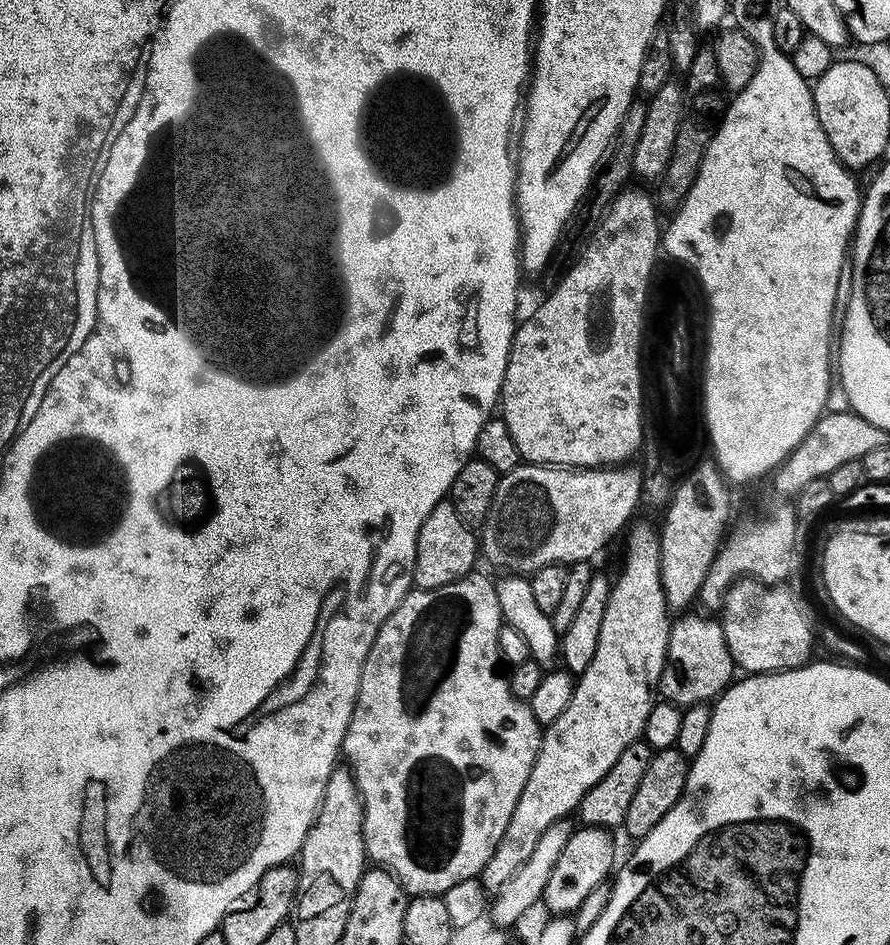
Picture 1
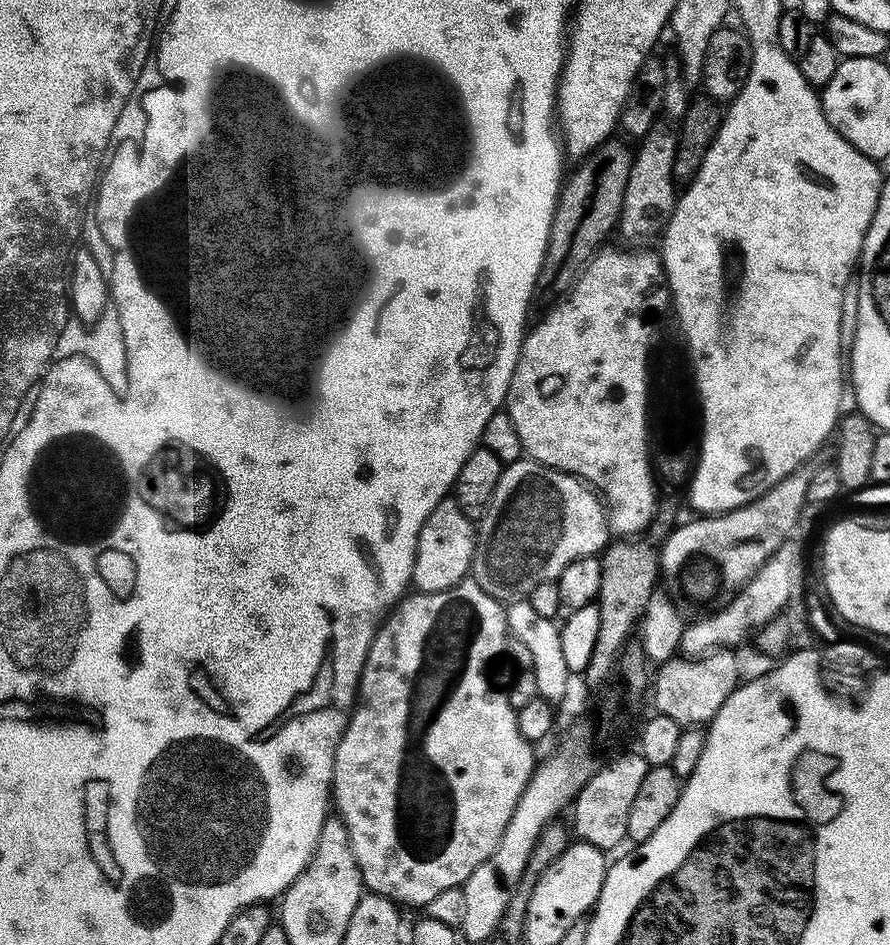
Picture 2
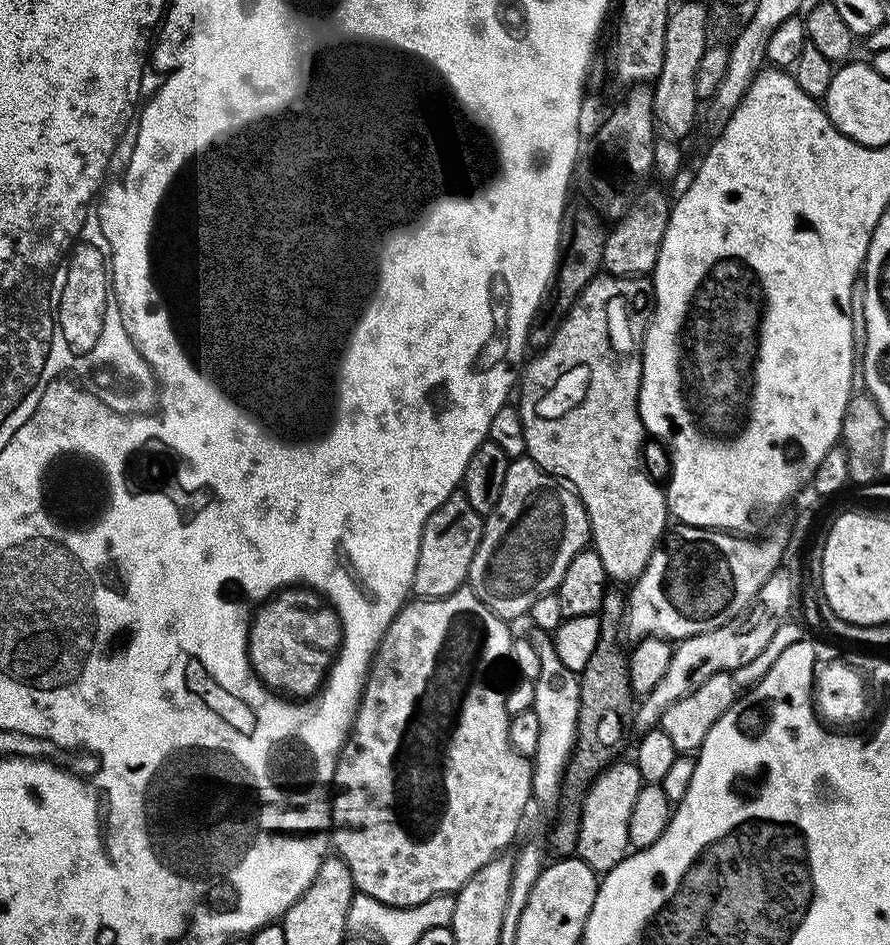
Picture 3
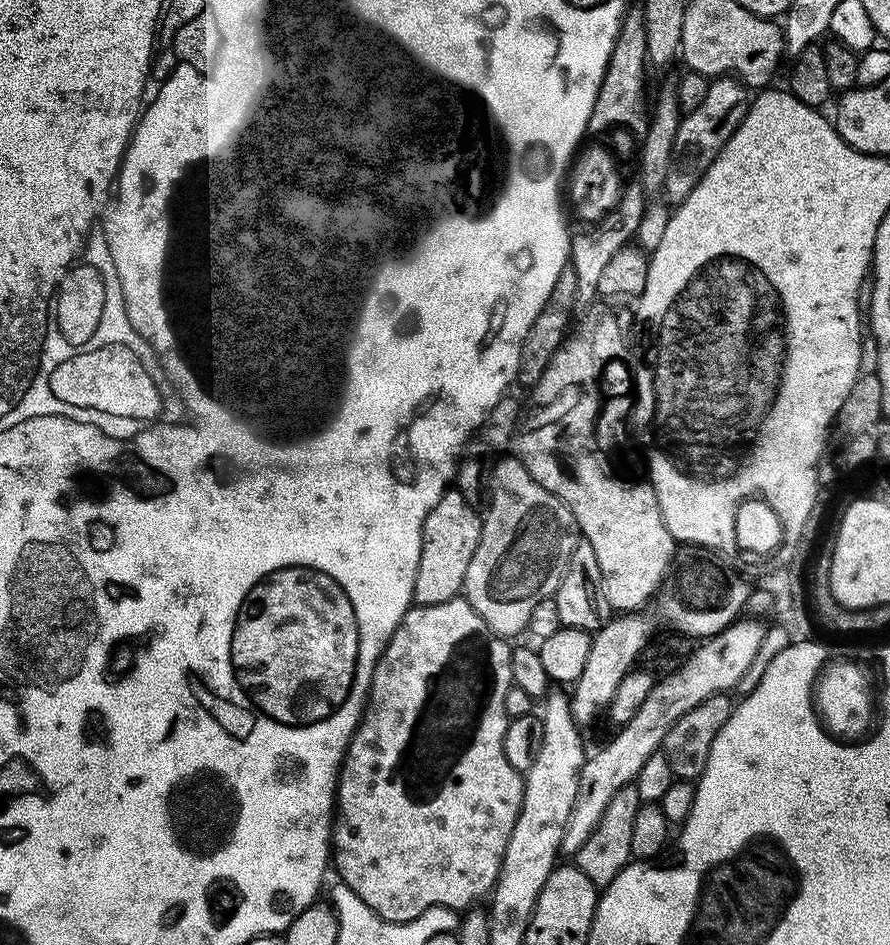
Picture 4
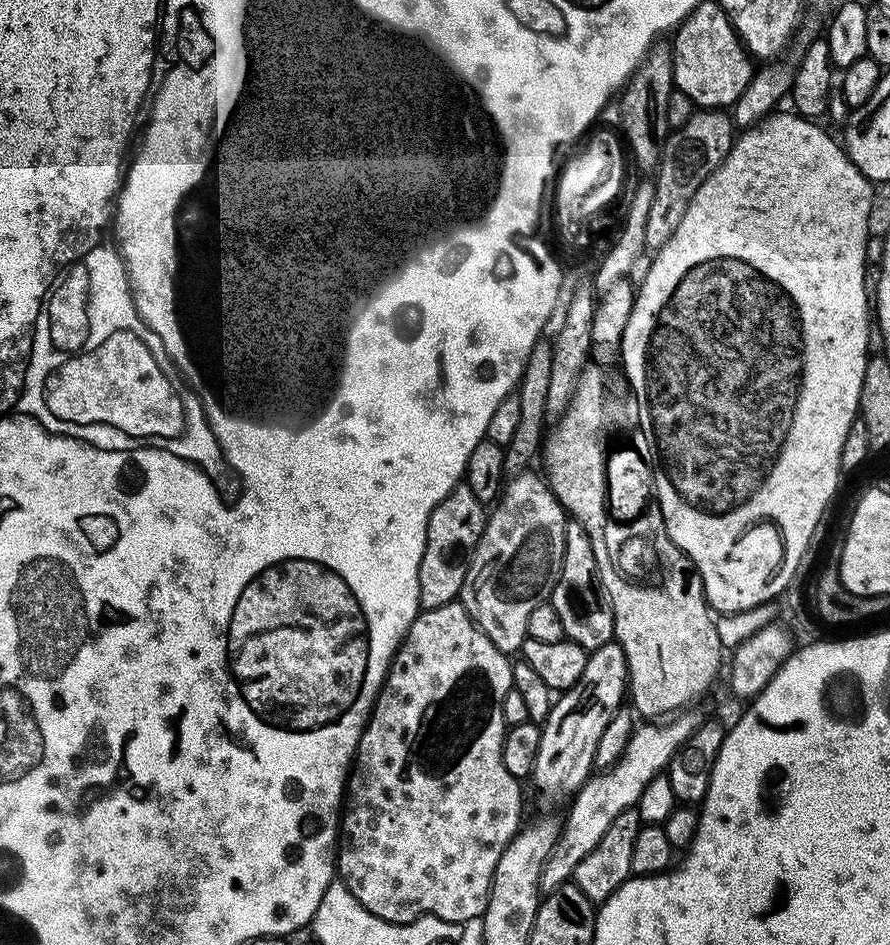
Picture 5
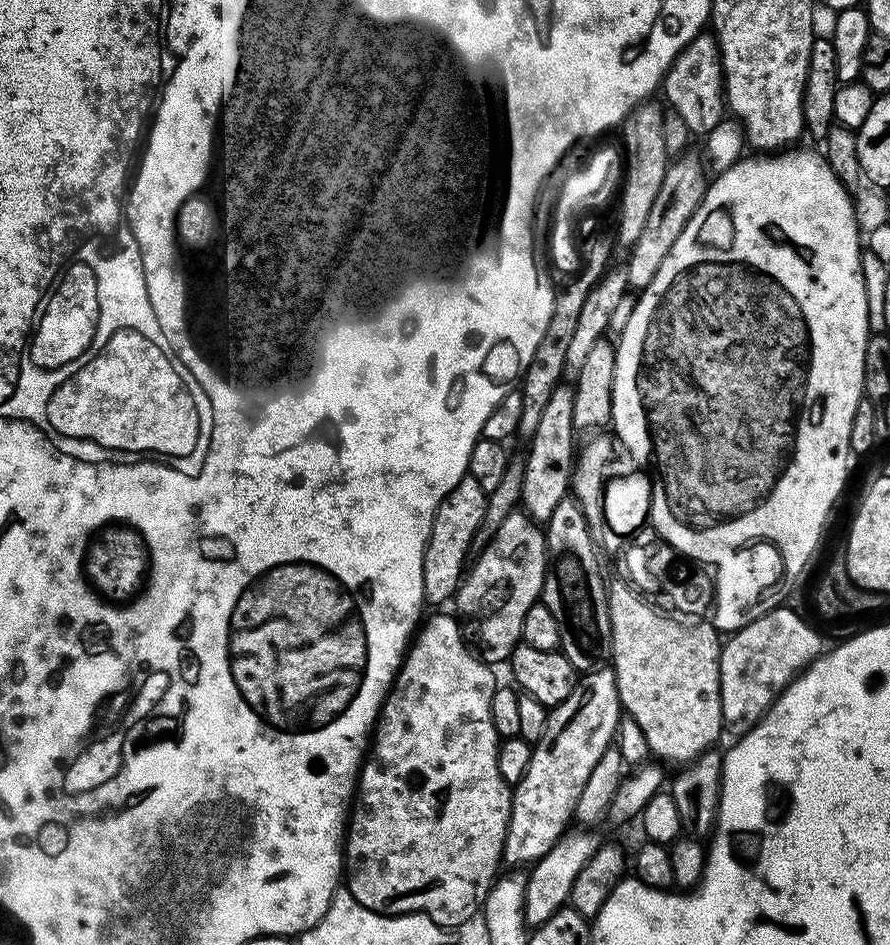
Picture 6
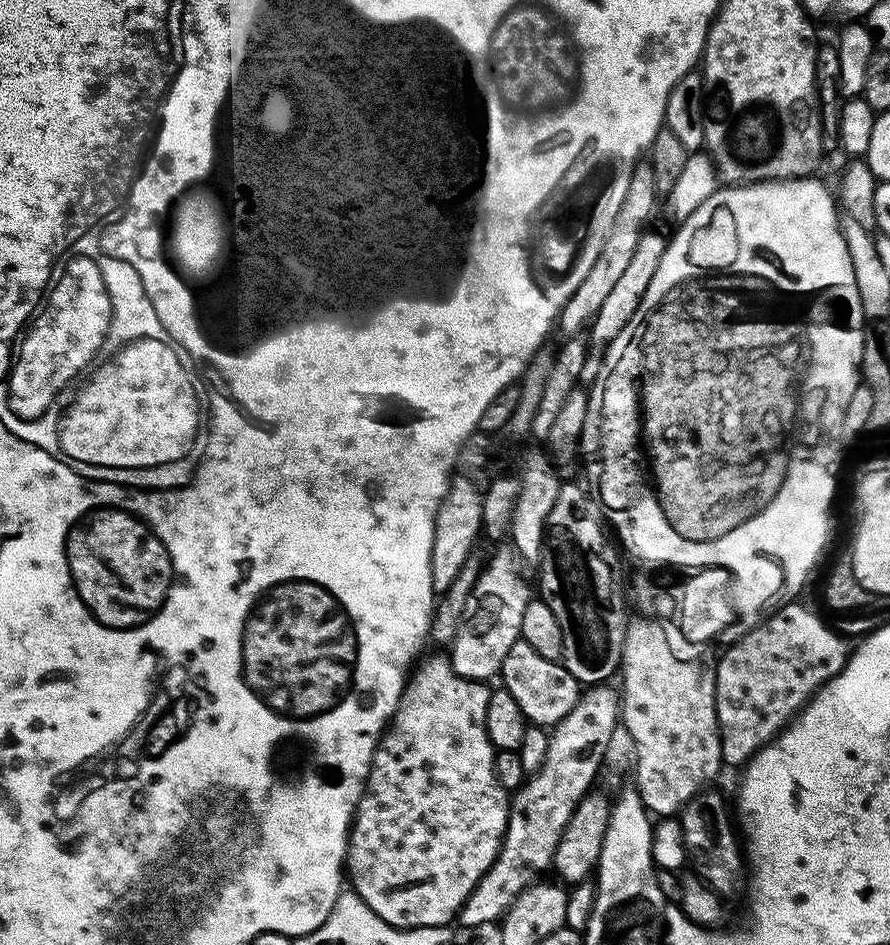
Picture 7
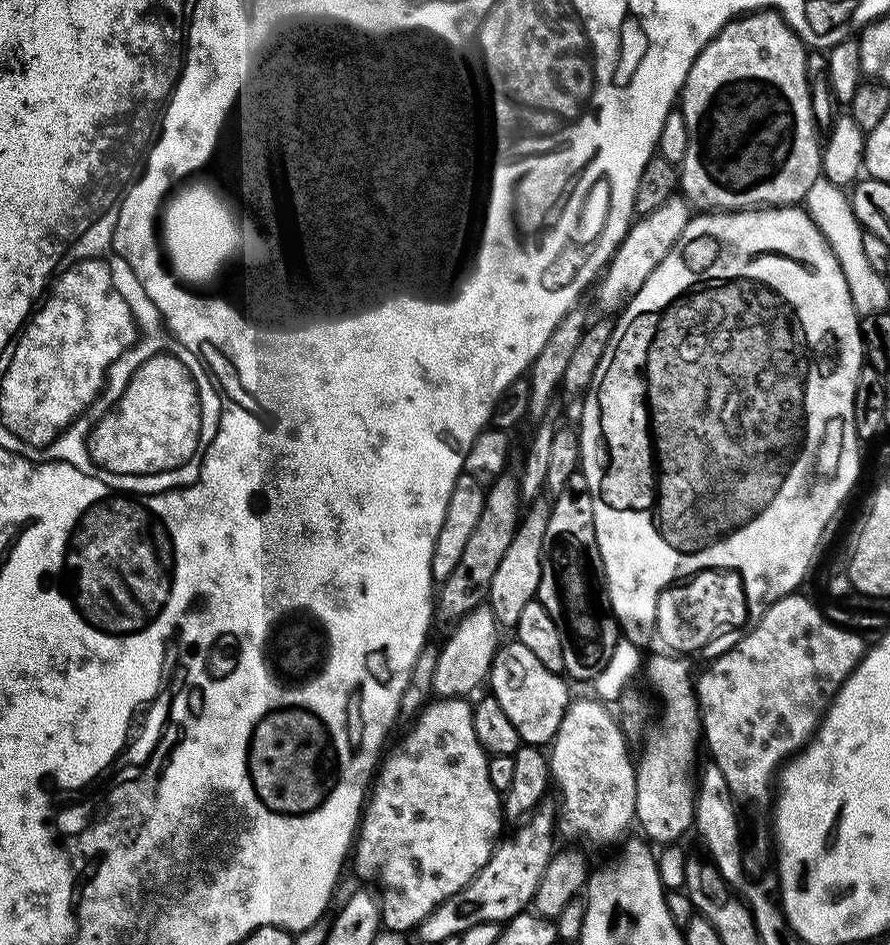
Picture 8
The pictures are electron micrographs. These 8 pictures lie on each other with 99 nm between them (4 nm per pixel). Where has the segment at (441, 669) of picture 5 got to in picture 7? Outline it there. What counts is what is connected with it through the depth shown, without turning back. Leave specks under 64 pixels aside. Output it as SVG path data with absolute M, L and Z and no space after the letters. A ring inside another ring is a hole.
M447 655L432 656L429 660L421 659L415 665L410 679L404 685L404 693L396 704L391 720L388 721L380 743L376 745L372 755L372 765L368 771L368 778L356 803L356 815L352 817L352 826L348 834L348 851L346 853L346 876L352 879L351 891L357 892L390 926L395 928L442 928L451 925L459 917L460 908L468 900L477 882L488 873L488 868L496 860L496 853L500 851L500 841L504 839L504 828L508 824L510 811L510 796L500 785L496 777L496 761L490 738L486 734L486 706L490 691L487 683L478 680L462 678L452 669L451 659Z

